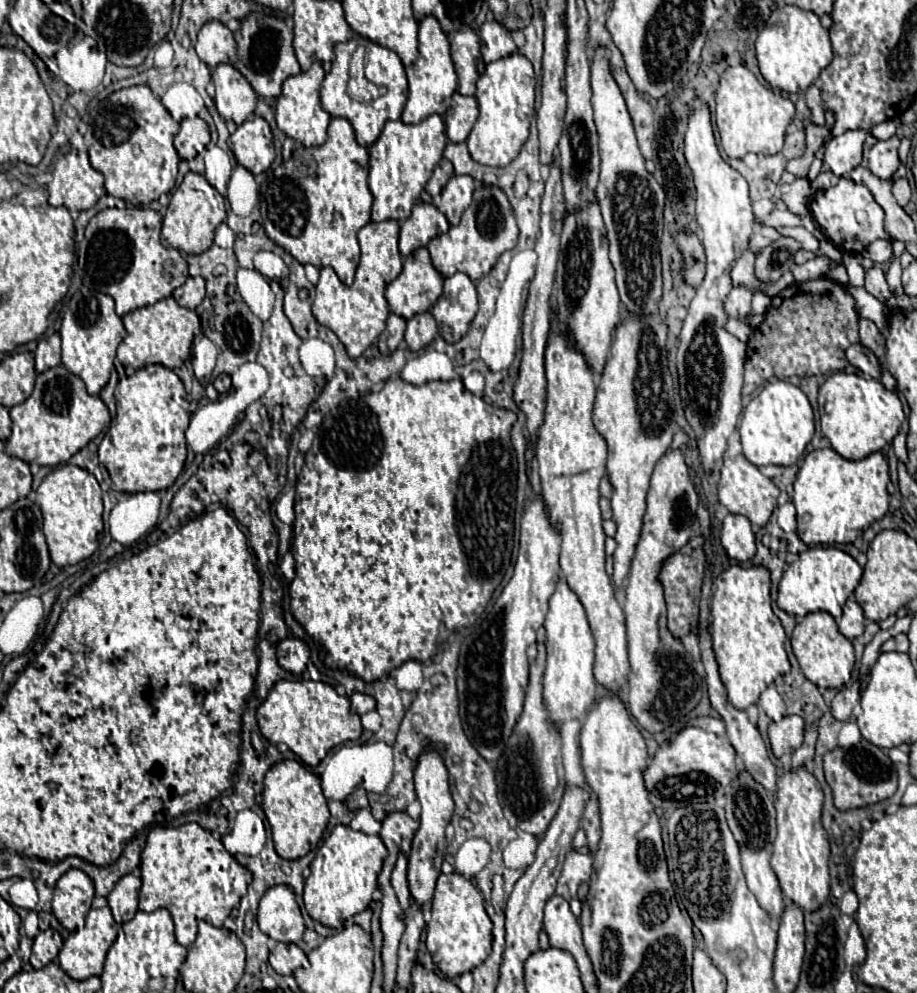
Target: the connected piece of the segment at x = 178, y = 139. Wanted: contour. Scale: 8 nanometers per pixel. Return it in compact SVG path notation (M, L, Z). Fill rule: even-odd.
M199 116L189 120L185 118L181 122L181 130L175 136L175 148L183 160L195 158L205 146L209 144L209 126Z

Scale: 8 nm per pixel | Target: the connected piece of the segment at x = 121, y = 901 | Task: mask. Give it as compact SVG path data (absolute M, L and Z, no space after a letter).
M125 874L115 884L111 894L107 896L109 908L111 908L113 918L115 918L117 924L125 924L125 922L129 922L135 916L139 888L141 888L141 880L135 874Z

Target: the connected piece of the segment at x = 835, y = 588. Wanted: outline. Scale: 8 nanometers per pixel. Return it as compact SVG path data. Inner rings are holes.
M831 546L809 548L801 552L797 560L785 568L783 578L779 582L777 606L795 618L803 618L809 612L823 610L823 612L829 612L837 620L841 616L843 604L857 588L861 576L863 576L861 566L847 552L839 548L831 548Z

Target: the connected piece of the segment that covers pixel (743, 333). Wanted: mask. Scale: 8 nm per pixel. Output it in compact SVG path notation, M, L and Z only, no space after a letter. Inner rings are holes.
M729 319L725 324L725 328L744 343L747 343L747 340L753 332L752 328L735 319Z

